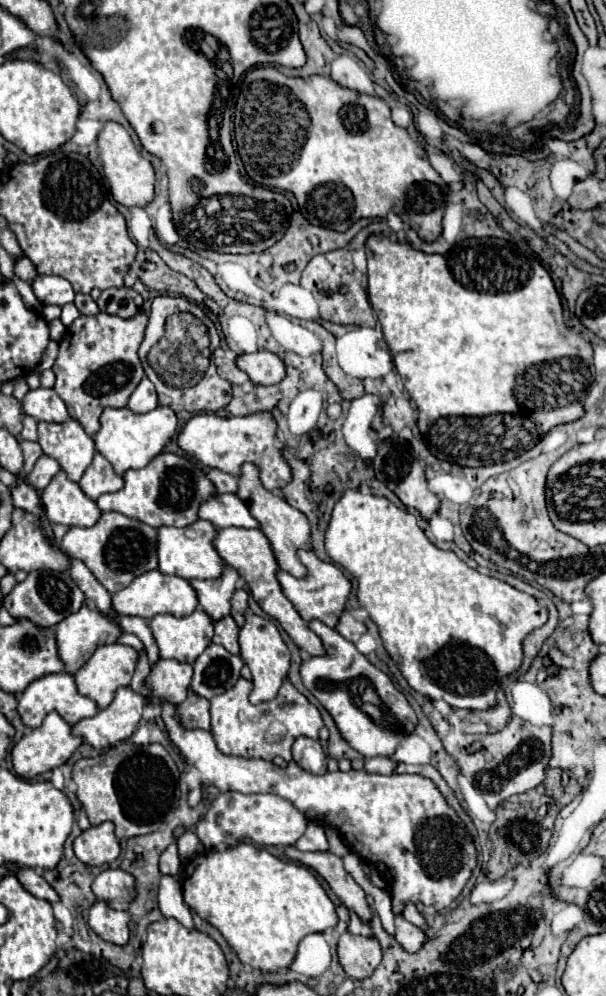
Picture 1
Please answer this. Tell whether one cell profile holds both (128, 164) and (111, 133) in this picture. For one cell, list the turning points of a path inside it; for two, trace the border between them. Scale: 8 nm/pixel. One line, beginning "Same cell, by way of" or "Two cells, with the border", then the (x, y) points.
Same cell, by way of (115, 149)

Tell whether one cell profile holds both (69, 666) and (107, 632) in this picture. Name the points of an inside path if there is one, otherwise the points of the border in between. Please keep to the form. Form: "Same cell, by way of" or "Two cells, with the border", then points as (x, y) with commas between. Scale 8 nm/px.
Same cell, by way of (88, 638)

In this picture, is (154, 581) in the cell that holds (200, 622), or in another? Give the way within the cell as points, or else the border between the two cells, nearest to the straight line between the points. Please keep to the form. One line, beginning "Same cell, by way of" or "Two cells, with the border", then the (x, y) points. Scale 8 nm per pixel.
Two cells, with the border (149, 621), (158, 614), (171, 614), (177, 617), (189, 616), (199, 607)

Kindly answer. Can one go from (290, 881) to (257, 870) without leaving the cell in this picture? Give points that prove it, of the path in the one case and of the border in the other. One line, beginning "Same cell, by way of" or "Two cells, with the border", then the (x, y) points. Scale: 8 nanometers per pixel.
Same cell, by way of (274, 877)

